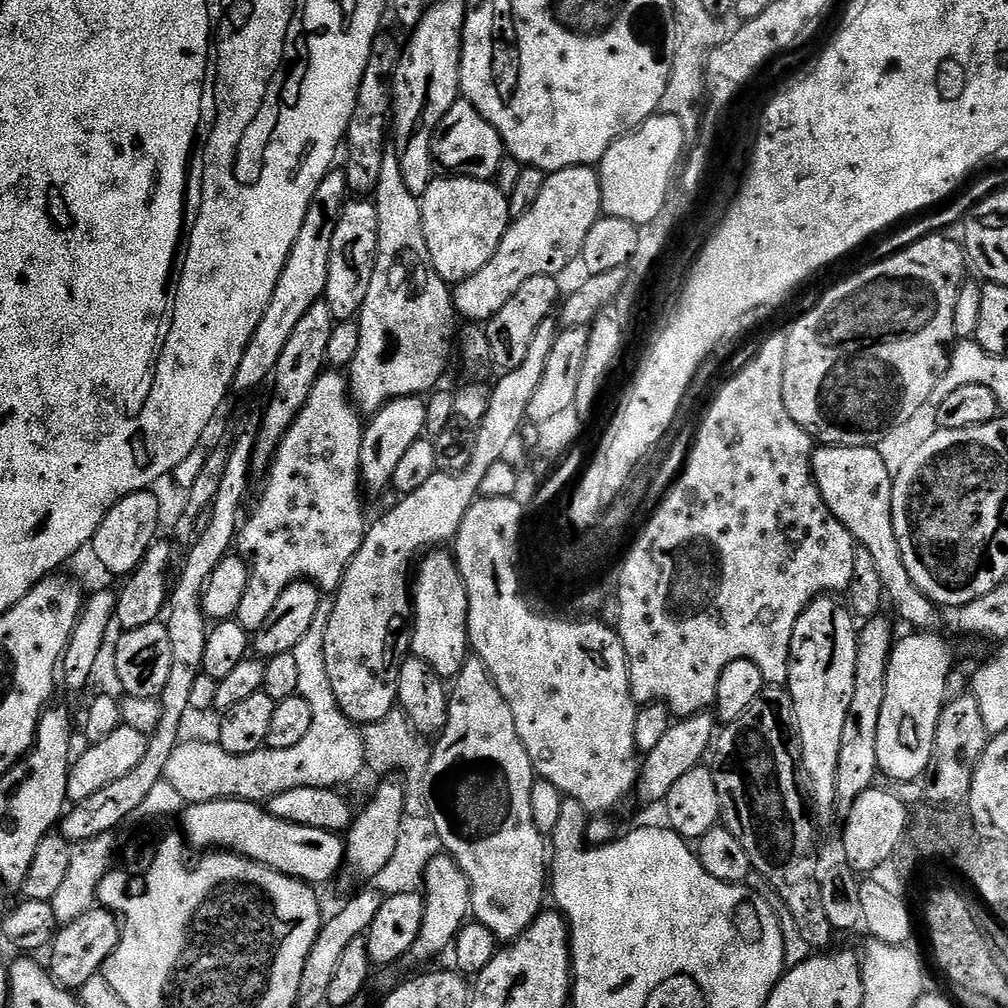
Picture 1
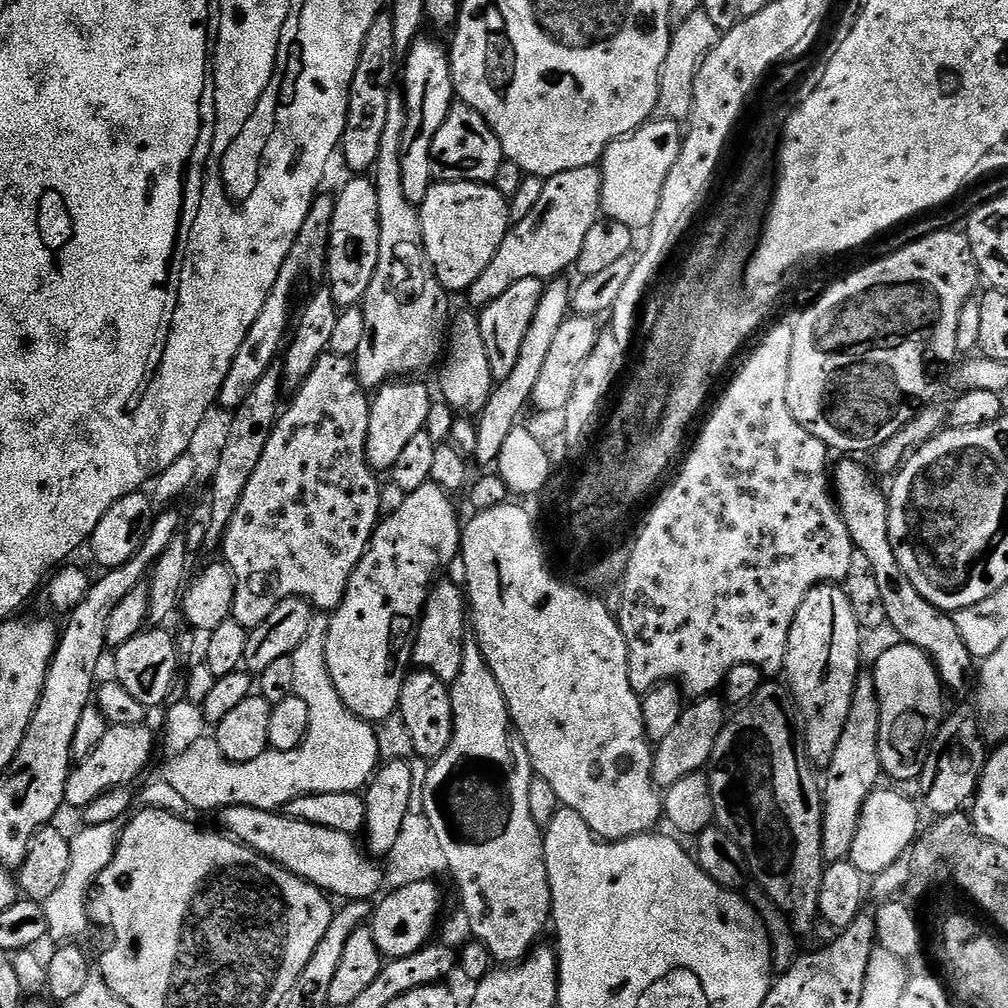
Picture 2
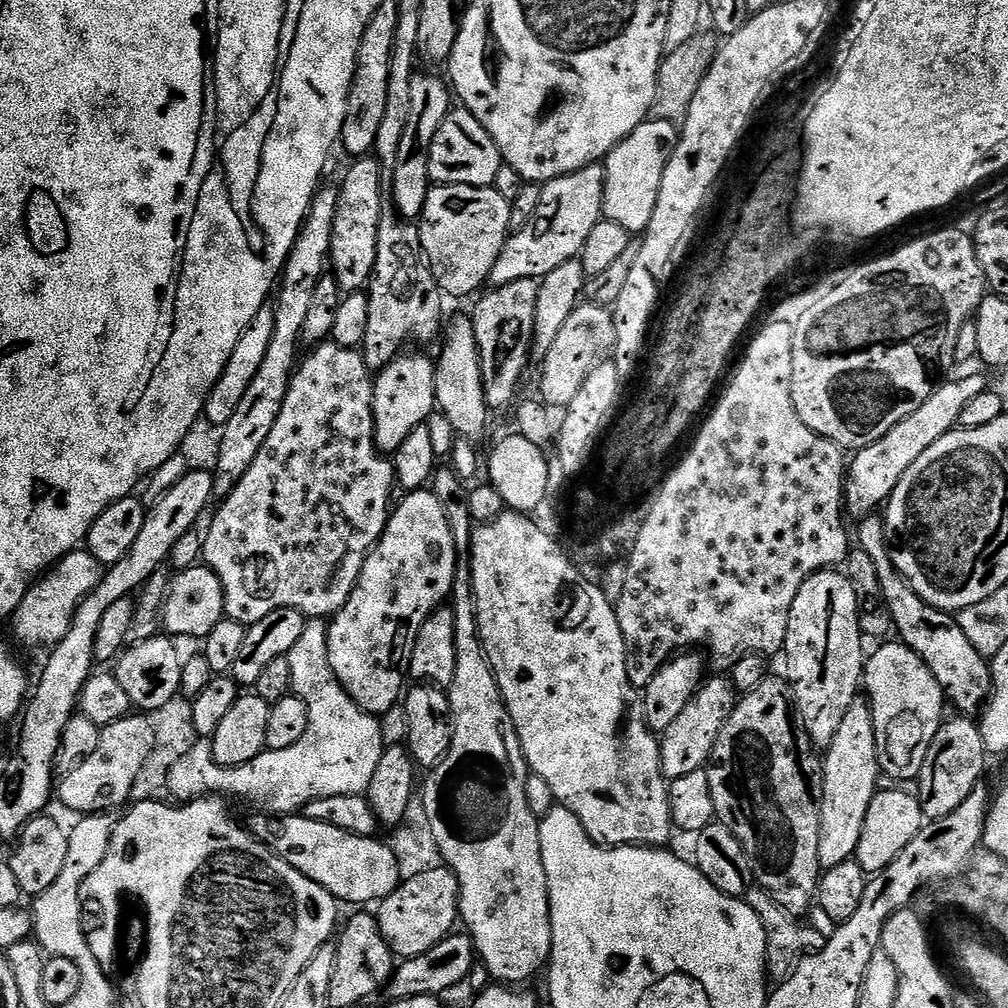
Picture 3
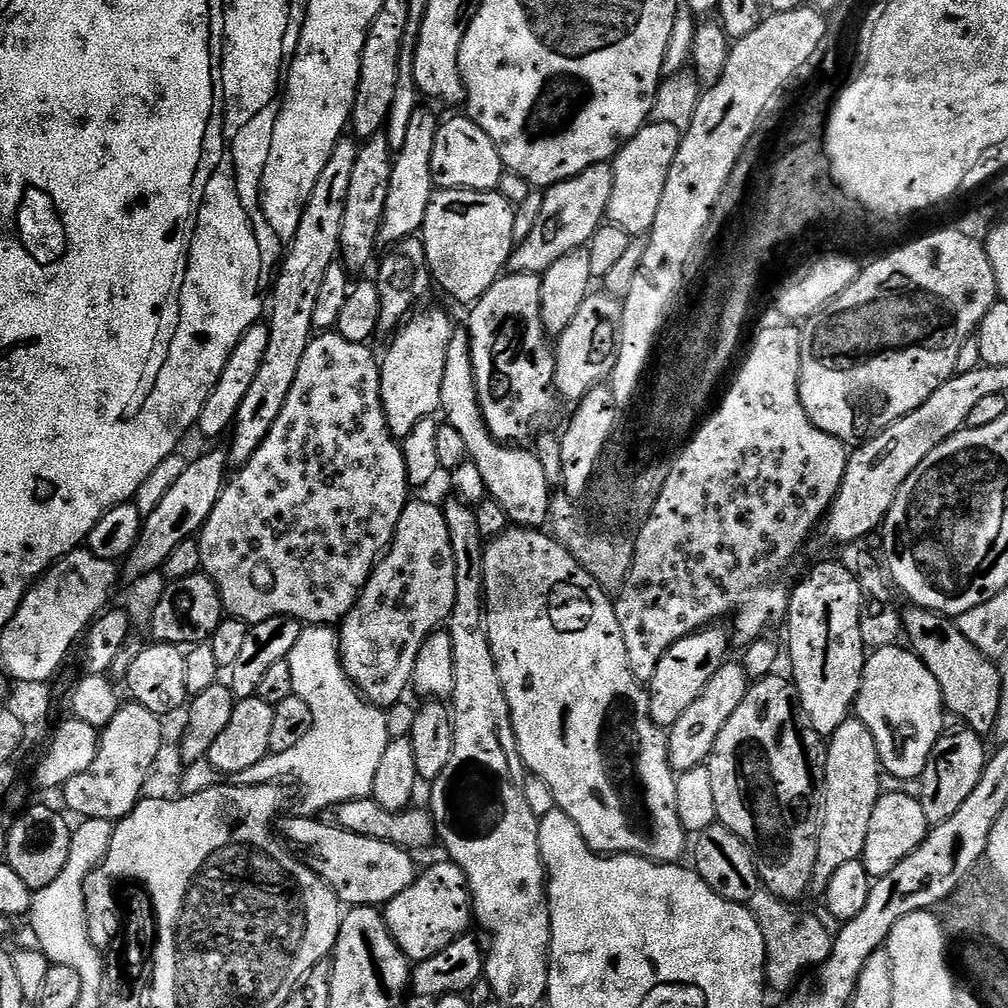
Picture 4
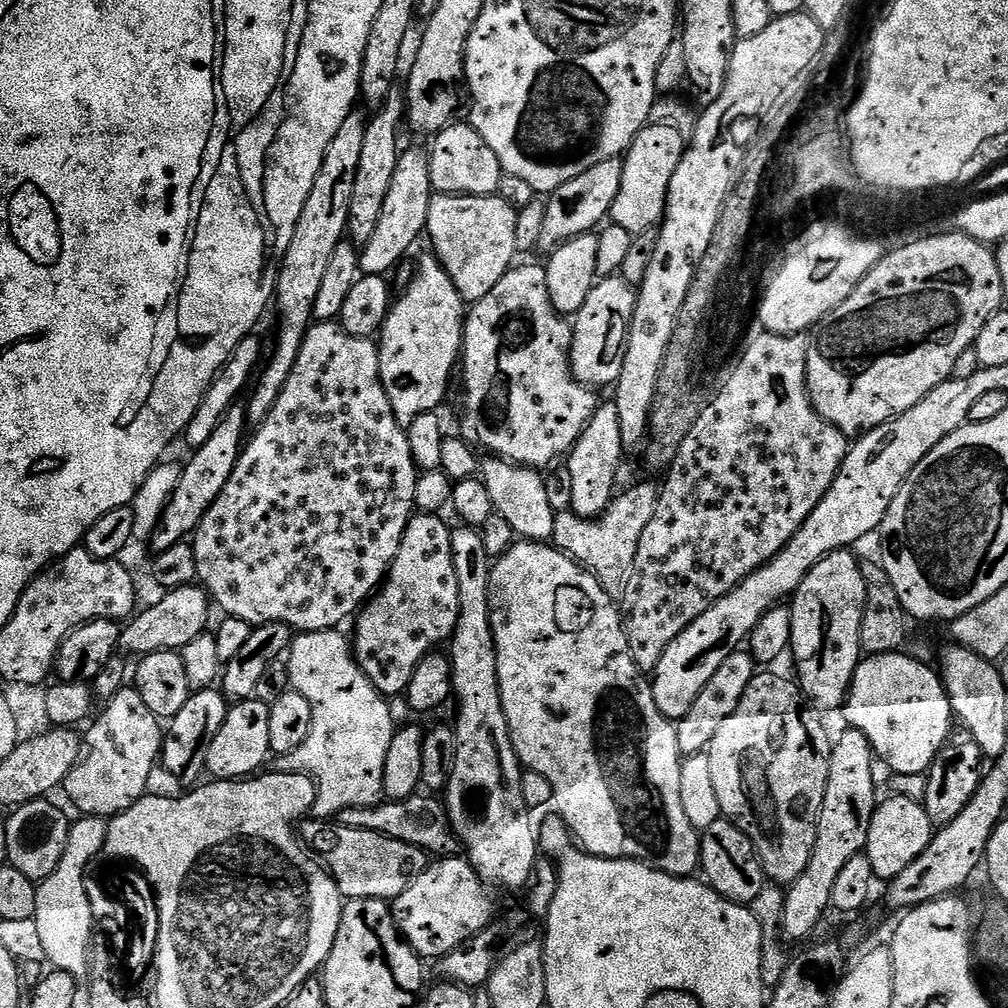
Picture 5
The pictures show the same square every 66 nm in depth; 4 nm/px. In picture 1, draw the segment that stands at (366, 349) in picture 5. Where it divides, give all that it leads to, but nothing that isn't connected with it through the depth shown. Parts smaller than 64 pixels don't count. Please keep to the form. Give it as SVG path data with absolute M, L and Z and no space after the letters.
M325 370L320 373L319 378L314 382L314 386L310 392L310 398L306 400L306 406L301 410L298 418L290 426L290 430L282 438L282 442L276 451L276 457L272 459L272 464L268 467L264 489L260 492L260 501L252 508L252 517L245 519L240 525L238 533L238 552L239 555L250 558L250 567L248 569L248 581L246 582L246 594L242 594L242 602L238 602L238 610L234 619L241 624L243 628L250 634L255 634L262 626L262 622L266 622L270 610L274 610L274 602L278 602L278 597L282 595L282 590L286 590L286 586L290 586L294 582L311 577L315 568L320 568L320 580L318 579L318 587L321 593L332 594L339 588L342 578L346 574L346 570L350 566L350 562L354 558L354 554L358 554L358 550L364 541L364 534L368 530L369 521L364 520L364 504L360 501L360 492L362 493L362 481L360 478L360 451L362 450L362 438L366 427L365 421L362 419L361 413L355 404L352 403L350 395L350 380L343 371Z

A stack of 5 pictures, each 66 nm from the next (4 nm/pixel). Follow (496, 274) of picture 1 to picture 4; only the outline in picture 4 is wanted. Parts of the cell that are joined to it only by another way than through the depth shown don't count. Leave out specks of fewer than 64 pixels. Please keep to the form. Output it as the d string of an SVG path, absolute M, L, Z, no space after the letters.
M611 163L595 164L582 170L582 174L574 178L552 185L544 192L542 214L538 214L538 222L534 222L530 238L513 247L507 271L542 274L550 270L550 266L554 266L554 262L558 262L562 254L570 254L576 248L587 246L601 224L605 223L613 190L614 174Z

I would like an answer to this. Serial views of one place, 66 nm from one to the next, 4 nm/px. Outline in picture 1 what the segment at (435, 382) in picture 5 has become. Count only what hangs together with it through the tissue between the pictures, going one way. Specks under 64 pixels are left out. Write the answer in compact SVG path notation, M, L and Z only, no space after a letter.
M407 396L390 401L367 421L360 451L360 478L367 491L380 492L391 485L399 460L425 435L426 414L427 403L421 397Z

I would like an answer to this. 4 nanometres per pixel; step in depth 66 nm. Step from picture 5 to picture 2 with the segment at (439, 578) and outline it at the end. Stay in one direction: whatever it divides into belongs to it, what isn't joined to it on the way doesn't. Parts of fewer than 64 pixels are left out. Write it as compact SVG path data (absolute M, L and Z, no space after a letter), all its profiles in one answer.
M431 482L422 485L418 490L407 493L403 497L404 501L393 510L392 513L385 515L380 523L376 525L376 532L372 535L372 540L368 544L366 554L358 562L354 574L350 574L350 582L346 586L346 594L342 602L331 613L328 621L328 637L326 638L326 666L330 670L330 678L346 706L358 718L369 722L381 722L391 715L398 712L400 707L400 695L402 694L402 682L410 671L412 664L412 648L416 644L416 629L420 627L420 618L424 614L424 607L428 601L428 593L434 587L432 575L440 572L443 568L448 568L452 564L452 559L457 559L460 550L460 537L462 535L462 520L456 517L456 508L452 505L453 497L449 493L443 492L436 484Z

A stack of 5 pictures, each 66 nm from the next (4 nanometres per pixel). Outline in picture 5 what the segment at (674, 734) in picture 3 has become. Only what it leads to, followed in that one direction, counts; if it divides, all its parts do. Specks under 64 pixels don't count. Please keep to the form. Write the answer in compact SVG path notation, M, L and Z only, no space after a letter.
M737 650L722 662L722 666L714 673L714 678L706 682L702 694L694 698L694 706L690 706L690 714L686 714L684 719L676 724L678 734L678 746L685 757L696 756L699 752L707 752L710 742L714 742L714 734L722 727L722 722L738 710L738 702L746 694L746 686L758 674L758 665L752 658L751 652L747 650Z

